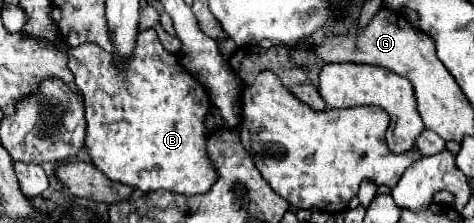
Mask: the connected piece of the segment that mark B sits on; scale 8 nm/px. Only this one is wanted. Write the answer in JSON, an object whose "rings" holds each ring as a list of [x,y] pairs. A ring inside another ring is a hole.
{"rings":[[[154,29],[140,33],[136,51],[128,63],[116,65],[112,55],[102,47],[96,47],[96,43],[84,43],[70,49],[68,55],[68,69],[86,103],[88,129],[84,147],[92,157],[92,163],[104,175],[146,193],[166,189],[180,195],[202,195],[214,185],[216,171],[208,161],[204,137],[204,117],[210,109],[210,99],[204,87],[176,61],[176,55],[162,47]]]}

